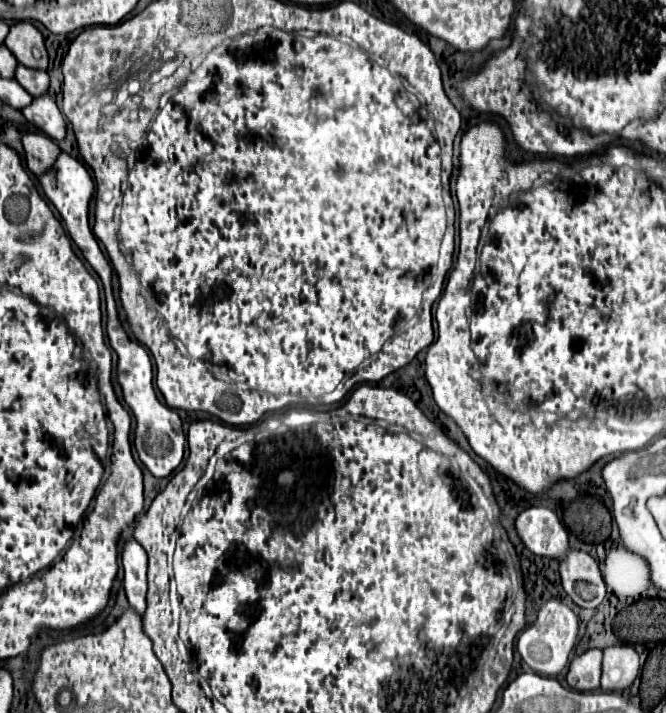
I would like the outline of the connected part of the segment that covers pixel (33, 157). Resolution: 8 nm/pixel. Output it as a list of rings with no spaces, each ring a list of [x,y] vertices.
[[[28,132],[22,136],[22,146],[26,152],[26,166],[36,176],[48,172],[48,168],[52,168],[54,164],[56,152],[60,152],[60,148],[52,138],[48,138],[46,134],[34,134],[34,132]]]

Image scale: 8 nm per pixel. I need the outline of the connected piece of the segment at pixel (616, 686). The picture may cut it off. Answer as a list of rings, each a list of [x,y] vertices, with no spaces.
[[[616,644],[604,648],[602,660],[602,690],[624,690],[640,672],[640,658],[634,646]]]

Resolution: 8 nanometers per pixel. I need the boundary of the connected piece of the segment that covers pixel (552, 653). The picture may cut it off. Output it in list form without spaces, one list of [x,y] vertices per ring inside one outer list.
[[[552,598],[544,604],[540,604],[538,614],[532,624],[528,624],[516,642],[516,648],[522,656],[522,660],[538,674],[556,676],[570,660],[570,652],[576,644],[578,634],[578,618],[576,614],[559,598]]]

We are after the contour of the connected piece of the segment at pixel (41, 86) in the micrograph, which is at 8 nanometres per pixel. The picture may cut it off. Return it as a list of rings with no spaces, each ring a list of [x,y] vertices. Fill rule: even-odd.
[[[22,64],[16,66],[14,78],[20,82],[22,88],[26,88],[30,92],[30,96],[40,96],[48,90],[48,74],[44,70],[34,70],[34,68],[26,68]]]

